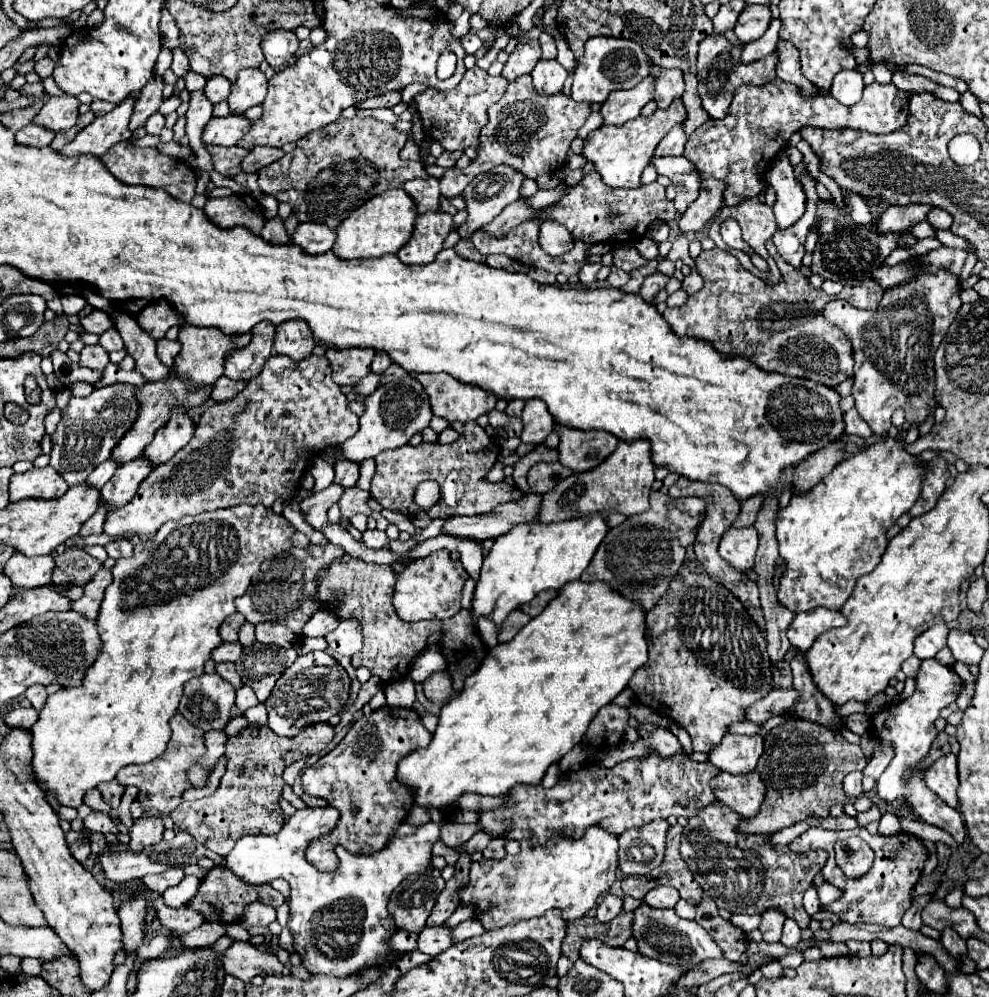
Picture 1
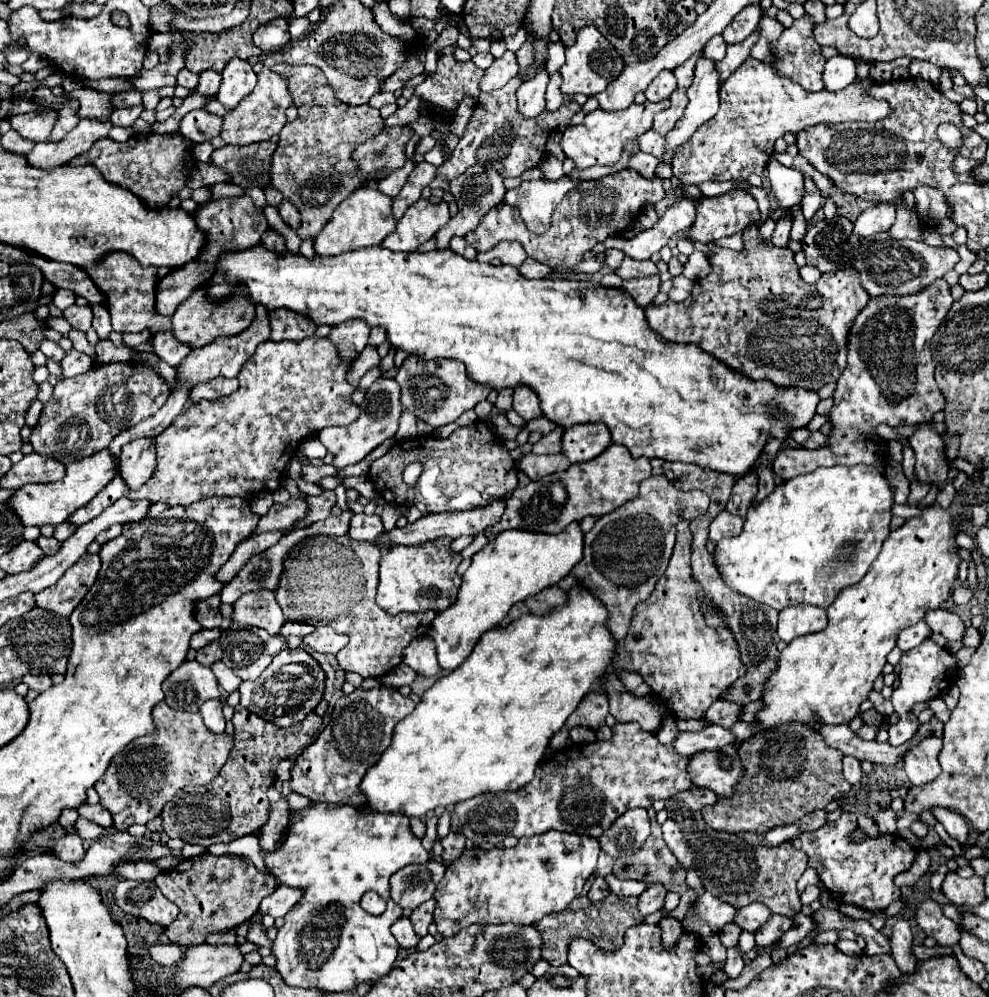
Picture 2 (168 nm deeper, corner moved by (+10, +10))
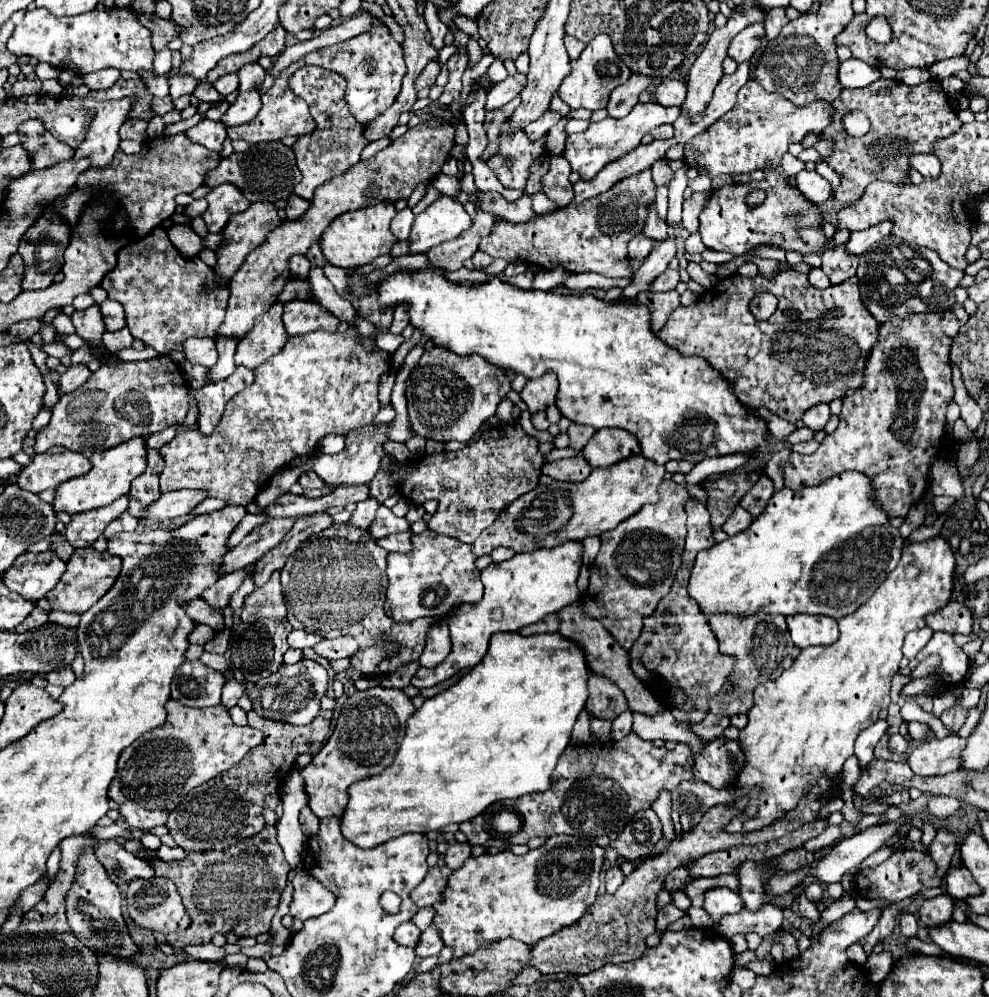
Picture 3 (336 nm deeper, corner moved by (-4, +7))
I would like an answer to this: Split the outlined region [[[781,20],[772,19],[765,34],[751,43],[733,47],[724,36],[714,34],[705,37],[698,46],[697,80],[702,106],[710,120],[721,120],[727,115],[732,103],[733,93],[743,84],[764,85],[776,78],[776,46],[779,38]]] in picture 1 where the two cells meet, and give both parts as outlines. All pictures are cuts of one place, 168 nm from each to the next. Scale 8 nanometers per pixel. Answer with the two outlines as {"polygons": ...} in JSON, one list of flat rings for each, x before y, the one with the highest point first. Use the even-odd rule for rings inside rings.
{"polygons":[[[780,18,772,19,769,28,760,39,744,44,740,54,740,64,747,65,754,61,763,60,764,57,776,52,777,42,780,40,778,35,780,26]],[[714,34,705,37,698,46,697,80,698,92,702,106,707,111,710,120,721,120,727,115,732,103,733,93,743,84,764,85,776,78,776,52,763,60,751,64,740,64,742,46,733,47,724,36]]]}

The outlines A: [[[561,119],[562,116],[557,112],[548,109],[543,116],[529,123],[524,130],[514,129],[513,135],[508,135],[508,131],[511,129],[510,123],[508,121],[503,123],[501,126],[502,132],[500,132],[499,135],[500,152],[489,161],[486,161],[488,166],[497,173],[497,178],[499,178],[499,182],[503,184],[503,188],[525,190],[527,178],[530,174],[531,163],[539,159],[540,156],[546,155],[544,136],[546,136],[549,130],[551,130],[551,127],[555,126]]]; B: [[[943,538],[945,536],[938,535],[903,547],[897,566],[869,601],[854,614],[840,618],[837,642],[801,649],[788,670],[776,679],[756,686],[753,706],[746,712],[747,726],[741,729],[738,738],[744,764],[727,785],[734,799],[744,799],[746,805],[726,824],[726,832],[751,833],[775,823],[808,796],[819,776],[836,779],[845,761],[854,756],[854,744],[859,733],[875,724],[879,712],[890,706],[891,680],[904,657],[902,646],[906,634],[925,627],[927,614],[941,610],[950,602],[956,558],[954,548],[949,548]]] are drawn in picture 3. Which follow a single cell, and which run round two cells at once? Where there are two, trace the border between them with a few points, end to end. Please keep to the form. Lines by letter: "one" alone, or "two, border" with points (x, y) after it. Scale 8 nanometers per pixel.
A: two, border (524, 130), (526, 137), (532, 142), (541, 137), (543, 138)
B: one

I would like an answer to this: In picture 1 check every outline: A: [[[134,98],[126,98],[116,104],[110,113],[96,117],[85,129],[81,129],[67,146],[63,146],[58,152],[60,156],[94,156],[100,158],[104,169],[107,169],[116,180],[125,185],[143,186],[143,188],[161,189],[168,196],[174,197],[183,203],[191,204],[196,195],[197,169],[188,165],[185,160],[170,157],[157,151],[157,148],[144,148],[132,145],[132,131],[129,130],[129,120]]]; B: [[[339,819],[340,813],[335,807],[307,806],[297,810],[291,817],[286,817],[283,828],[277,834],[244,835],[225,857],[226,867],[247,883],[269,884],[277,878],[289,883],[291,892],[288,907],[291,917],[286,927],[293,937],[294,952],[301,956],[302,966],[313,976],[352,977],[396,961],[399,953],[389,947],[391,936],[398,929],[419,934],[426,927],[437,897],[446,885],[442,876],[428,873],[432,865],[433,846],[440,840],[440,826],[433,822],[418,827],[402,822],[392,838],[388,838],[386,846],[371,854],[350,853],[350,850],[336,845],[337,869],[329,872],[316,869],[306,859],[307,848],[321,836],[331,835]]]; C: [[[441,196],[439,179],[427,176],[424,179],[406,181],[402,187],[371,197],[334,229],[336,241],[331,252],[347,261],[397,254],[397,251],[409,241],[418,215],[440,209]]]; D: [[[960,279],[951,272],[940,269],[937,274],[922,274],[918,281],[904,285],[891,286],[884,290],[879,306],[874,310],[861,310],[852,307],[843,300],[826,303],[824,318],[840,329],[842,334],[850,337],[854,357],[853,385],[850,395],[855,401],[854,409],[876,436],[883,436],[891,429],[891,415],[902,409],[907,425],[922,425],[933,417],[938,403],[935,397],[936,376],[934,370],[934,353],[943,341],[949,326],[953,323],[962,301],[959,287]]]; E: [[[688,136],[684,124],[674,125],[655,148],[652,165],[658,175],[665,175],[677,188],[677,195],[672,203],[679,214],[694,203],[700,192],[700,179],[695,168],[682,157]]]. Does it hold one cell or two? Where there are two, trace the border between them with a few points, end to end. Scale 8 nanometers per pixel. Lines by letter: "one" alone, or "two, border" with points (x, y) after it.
A: two, border (129, 141), (120, 141), (113, 144), (99, 157)
B: two, border (427, 873), (409, 874), (391, 893), (387, 910), (398, 928)
C: two, border (402, 187), (414, 202), (415, 211), (418, 214)
D: one
E: two, border (654, 156), (668, 155), (681, 156)

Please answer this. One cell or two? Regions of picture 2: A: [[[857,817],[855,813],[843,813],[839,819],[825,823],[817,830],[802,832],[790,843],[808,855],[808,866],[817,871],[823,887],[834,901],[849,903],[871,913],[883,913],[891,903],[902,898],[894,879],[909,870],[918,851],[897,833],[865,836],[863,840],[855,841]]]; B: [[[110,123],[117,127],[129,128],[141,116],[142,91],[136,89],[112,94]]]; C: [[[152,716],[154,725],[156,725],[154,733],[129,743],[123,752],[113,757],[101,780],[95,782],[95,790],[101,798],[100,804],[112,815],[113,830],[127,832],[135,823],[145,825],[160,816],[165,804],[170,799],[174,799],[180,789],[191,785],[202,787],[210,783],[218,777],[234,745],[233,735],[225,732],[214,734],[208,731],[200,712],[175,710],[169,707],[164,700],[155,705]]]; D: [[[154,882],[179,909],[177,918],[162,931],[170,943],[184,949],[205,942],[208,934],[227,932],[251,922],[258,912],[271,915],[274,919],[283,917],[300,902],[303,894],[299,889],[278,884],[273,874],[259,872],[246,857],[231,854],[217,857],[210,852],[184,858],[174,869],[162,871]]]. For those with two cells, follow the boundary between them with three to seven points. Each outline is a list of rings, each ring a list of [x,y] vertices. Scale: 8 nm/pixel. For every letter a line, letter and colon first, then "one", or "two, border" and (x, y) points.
A: one
B: two, border (141, 104), (132, 104), (112, 110)
C: one
D: two, border (278, 884), (260, 902), (258, 911)

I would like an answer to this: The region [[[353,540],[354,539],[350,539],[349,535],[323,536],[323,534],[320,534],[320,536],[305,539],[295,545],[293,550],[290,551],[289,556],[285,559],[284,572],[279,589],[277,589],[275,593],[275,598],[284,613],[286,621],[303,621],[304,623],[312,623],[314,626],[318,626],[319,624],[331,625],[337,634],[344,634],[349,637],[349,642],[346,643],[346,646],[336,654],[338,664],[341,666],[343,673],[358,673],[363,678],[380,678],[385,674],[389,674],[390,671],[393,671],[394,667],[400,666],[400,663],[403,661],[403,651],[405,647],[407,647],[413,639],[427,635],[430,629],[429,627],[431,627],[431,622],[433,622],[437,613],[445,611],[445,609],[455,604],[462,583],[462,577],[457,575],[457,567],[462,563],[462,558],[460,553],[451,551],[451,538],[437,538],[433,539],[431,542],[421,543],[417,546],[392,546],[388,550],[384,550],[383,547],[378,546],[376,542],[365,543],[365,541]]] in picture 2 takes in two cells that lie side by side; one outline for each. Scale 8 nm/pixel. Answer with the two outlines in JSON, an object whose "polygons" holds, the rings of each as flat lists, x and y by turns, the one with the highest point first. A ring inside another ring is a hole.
{"polygons":[[[349,535,314,536,295,545,285,559,284,572,275,598,281,607,286,621,303,621,314,626,331,625,337,634,349,637,349,642,336,654,343,673,358,673,363,678,383,677,400,666,403,651,413,639,426,636,437,612,402,612,398,615,386,613,377,605,376,594,379,584,379,569,383,547,376,542,365,543,350,539]],[[437,538,417,546,392,546,383,550,377,605,391,615,429,610,440,613,452,607,462,583,462,577,457,575,457,567,462,563,462,558,460,553,451,551,451,542,451,538]]]}

